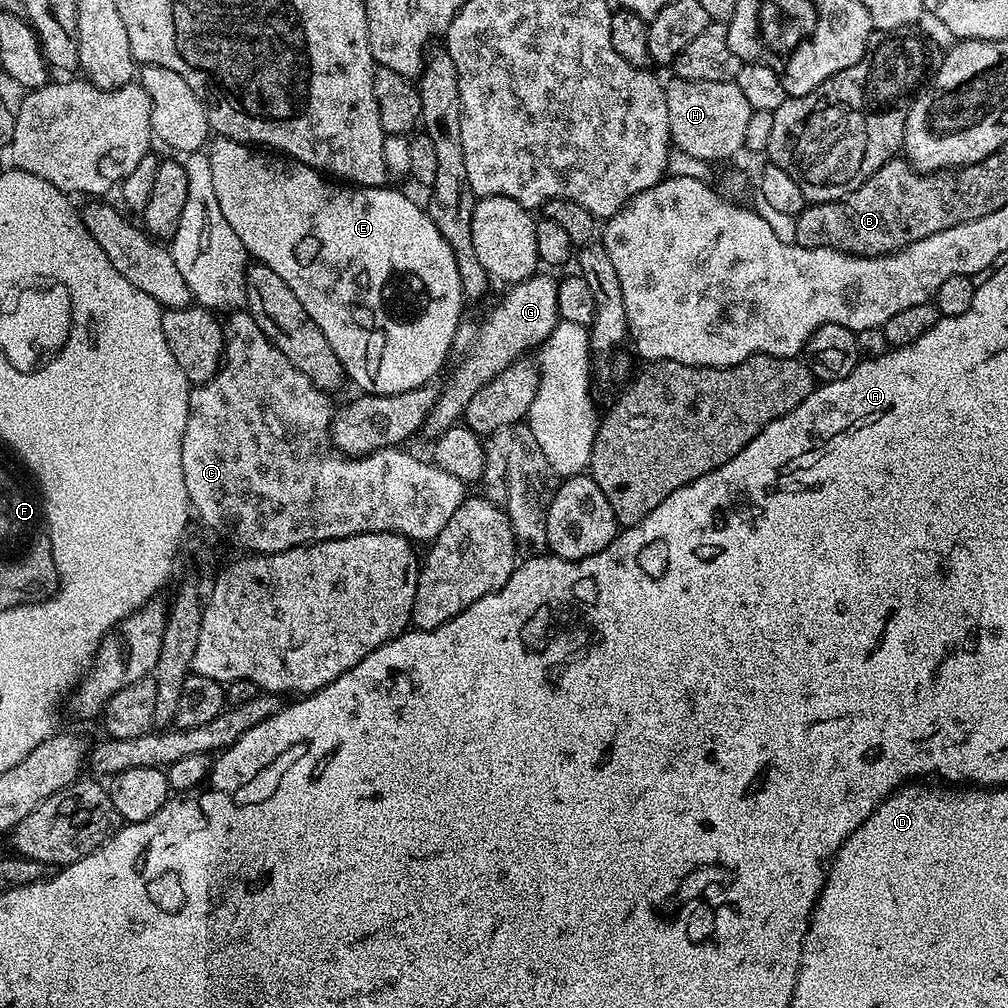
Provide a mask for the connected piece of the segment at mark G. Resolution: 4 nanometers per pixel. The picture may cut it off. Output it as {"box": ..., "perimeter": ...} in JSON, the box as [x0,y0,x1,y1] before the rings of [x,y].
{"box":[422,274,560,438],"perimeter":[[[537,274],[528,280],[522,281],[520,284],[511,285],[507,289],[508,297],[493,310],[488,321],[480,330],[480,337],[476,340],[476,345],[468,352],[468,357],[461,362],[456,368],[456,373],[452,376],[452,381],[448,384],[448,389],[441,396],[435,397],[432,405],[432,411],[428,413],[427,420],[424,421],[422,429],[423,435],[429,438],[441,436],[447,428],[453,427],[463,417],[464,408],[470,402],[470,398],[474,398],[474,394],[478,390],[482,390],[482,386],[486,386],[486,382],[493,380],[498,374],[502,374],[502,370],[506,370],[506,366],[510,366],[514,361],[521,359],[528,351],[539,349],[544,339],[550,335],[560,323],[560,313],[556,311],[556,290],[557,281],[551,280],[548,276]]]}

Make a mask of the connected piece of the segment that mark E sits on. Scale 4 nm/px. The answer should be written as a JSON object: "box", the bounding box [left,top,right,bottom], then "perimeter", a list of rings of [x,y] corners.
{"box":[210,138,466,396],"perimeter":[[[216,138],[211,141],[210,171],[214,173],[214,190],[218,193],[218,206],[222,206],[222,214],[226,222],[230,222],[230,230],[238,234],[242,246],[247,250],[253,261],[270,266],[290,290],[302,302],[306,314],[320,327],[326,342],[338,354],[340,364],[344,367],[349,381],[360,387],[359,391],[374,396],[403,396],[405,392],[414,392],[425,387],[427,380],[432,380],[440,372],[440,367],[448,360],[448,351],[456,340],[456,331],[460,328],[460,319],[464,316],[466,297],[462,284],[462,274],[458,270],[458,262],[450,242],[442,236],[431,215],[424,212],[404,192],[399,192],[393,186],[382,188],[362,188],[349,186],[344,182],[337,182],[317,169],[300,164],[297,160],[285,158],[280,154],[269,154],[264,150],[257,150],[251,144],[240,144],[236,140]]]}

